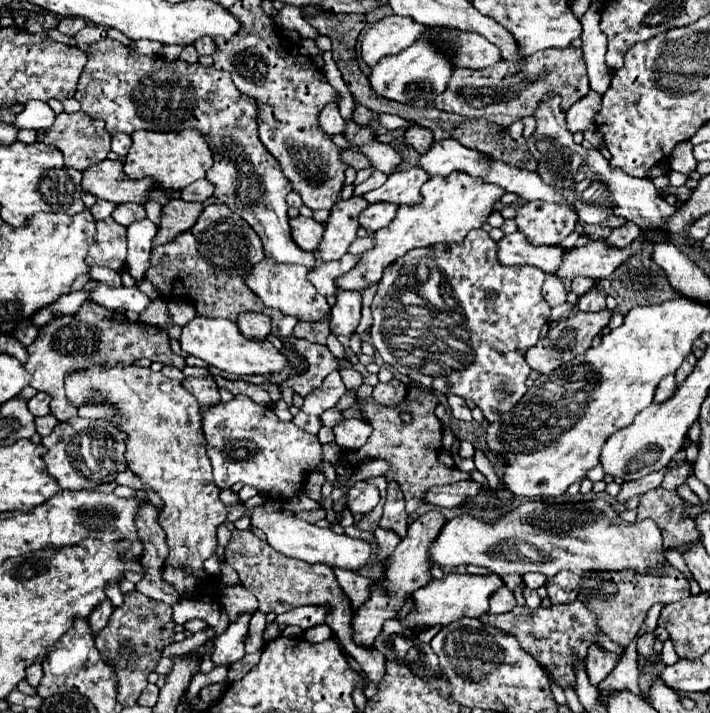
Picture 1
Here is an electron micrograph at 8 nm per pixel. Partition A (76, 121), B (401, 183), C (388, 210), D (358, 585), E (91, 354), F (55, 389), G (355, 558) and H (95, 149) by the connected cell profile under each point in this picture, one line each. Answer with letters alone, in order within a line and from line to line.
A H
B
C
D
E F
G

